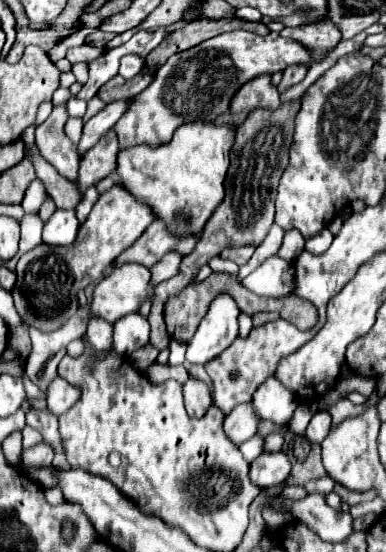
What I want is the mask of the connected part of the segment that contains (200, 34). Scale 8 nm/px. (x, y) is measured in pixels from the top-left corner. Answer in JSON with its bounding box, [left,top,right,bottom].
[146,16,270,70]

